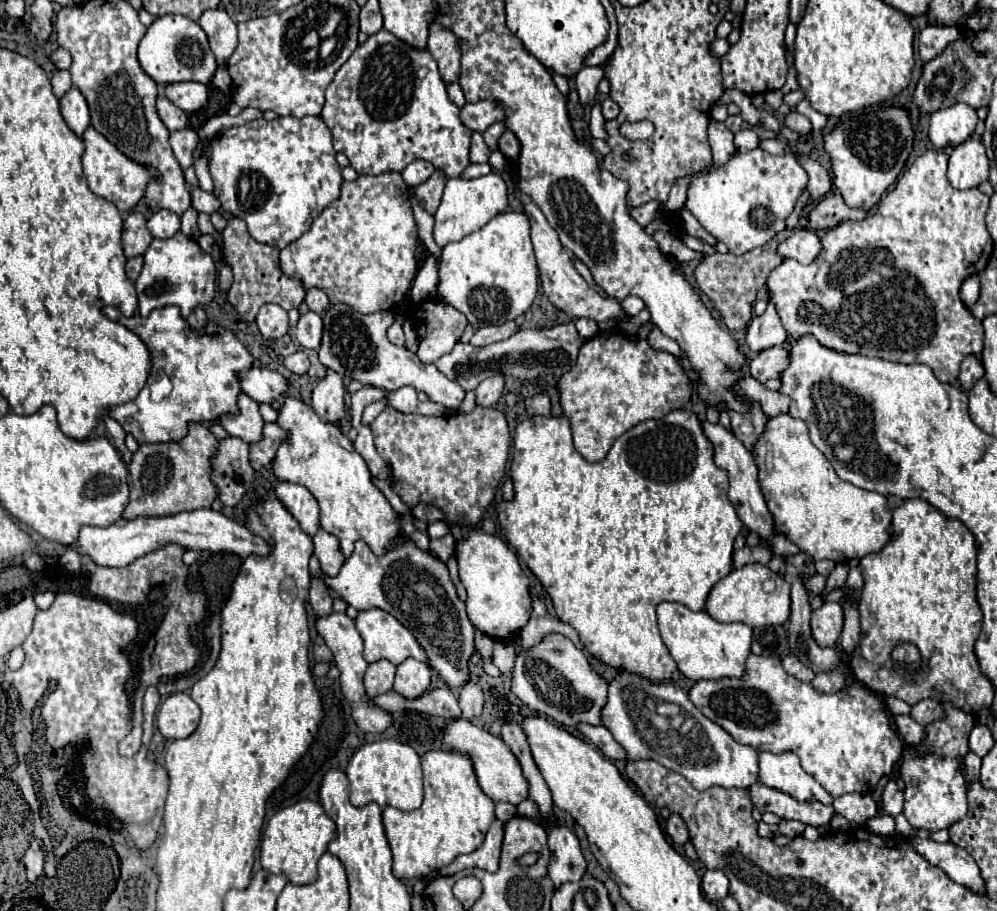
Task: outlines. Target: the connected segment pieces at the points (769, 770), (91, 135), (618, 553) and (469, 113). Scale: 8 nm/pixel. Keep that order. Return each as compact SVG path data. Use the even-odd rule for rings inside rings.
M759 753L759 781L767 787L783 791L799 803L807 803L811 799L831 805L833 797L811 777L803 771L799 757L795 753Z
M91 125L83 133L83 143L85 143L85 153L81 157L81 163L83 163L83 173L87 177L89 189L95 195L111 201L121 213L131 211L139 203L139 199L145 195L147 183L151 183L153 179L159 179L159 171L155 171L155 167L143 167L133 159L127 159L127 155L123 155L111 141L107 141Z
M675 409L661 419L651 419L635 425L627 433L623 433L607 453L607 457L599 463L589 463L579 455L577 449L573 449L573 435L571 435L571 423L567 417L531 417L517 425L515 437L513 437L513 461L511 461L511 477L515 485L515 495L511 501L499 501L497 503L497 519L501 525L503 535L507 537L509 545L517 551L517 557L533 571L533 575L541 581L545 591L549 593L555 613L561 621L575 627L579 633L585 649L603 661L605 665L611 665L619 671L631 671L633 675L639 675L643 679L663 683L663 681L675 681L679 679L679 669L673 657L669 655L665 643L661 641L659 629L657 629L657 615L655 609L663 601L675 601L683 603L691 611L703 611L707 603L707 595L711 587L727 577L733 567L733 543L739 531L743 529L741 519L737 517L735 509L731 507L731 501L727 499L727 473L719 469L713 463L713 451L711 443L705 439L701 431L701 421L695 413L689 413L685 409Z
M485 99L479 103L465 103L465 107L461 109L461 121L471 131L479 131L479 133L483 133L489 125L503 119L505 119L505 111L501 103L493 99Z

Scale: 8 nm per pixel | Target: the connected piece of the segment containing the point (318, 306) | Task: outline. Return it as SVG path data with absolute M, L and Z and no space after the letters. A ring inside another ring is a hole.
M313 287L313 289L307 289L305 303L309 305L311 311L315 311L315 313L323 313L323 311L327 309L327 305L329 305L329 299L327 299L327 295L325 295L321 289Z

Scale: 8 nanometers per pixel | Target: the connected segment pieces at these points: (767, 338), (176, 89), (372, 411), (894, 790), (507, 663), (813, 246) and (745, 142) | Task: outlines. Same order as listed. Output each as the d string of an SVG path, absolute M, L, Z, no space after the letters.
M773 303L767 305L763 315L753 317L751 325L747 327L747 339L745 341L753 353L759 353L767 347L783 345L787 341L787 333L781 325L777 307Z
M195 81L171 83L165 87L165 95L173 105L183 109L185 113L193 113L207 103L207 87Z
M381 399L381 401L375 401L375 403L371 403L371 405L367 405L365 407L365 411L363 411L363 425L367 425L367 423L371 423L383 409L387 407L387 401L385 399Z
M891 779L891 781L885 785L883 793L881 793L881 809L883 809L883 813L887 813L889 817L897 817L897 815L903 813L903 803L905 803L903 791L899 789L897 779Z
M495 639L495 645L493 645L493 655L491 655L491 661L499 667L499 671L503 675L509 675L511 669L513 669L513 645L505 639Z
M797 229L791 237L779 243L777 253L783 259L797 259L799 263L811 263L821 251L821 241L811 229Z
M743 129L735 135L735 147L737 151L751 151L759 147L759 137L751 129Z

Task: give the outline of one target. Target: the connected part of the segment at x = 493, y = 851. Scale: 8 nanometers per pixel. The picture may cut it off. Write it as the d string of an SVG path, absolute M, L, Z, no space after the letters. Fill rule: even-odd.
M493 821L487 837L483 841L481 847L477 847L473 853L469 855L459 855L451 865L443 867L439 873L441 875L455 875L467 867L479 867L485 871L497 871L499 869L499 855L501 855L501 845L503 845L503 823L501 821Z

